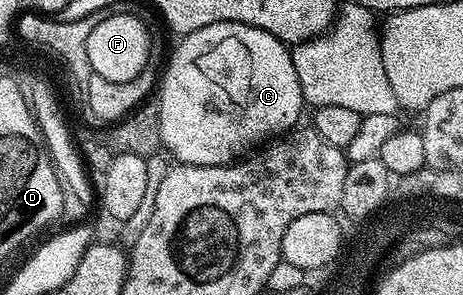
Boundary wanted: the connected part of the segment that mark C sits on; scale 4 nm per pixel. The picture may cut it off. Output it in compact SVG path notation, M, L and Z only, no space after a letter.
M224 21L223 23L211 23L194 33L184 34L178 41L181 42L178 43L177 50L174 53L172 50L168 54L167 64L160 74L159 93L161 89L161 102L157 101L155 105L159 119L161 143L166 150L169 148L169 153L173 156L172 160L174 162L183 165L232 165L234 161L244 158L250 151L256 150L262 143L268 142L274 135L288 134L300 122L297 120L301 117L301 109L306 108L306 103L305 96L301 94L301 88L299 87L299 75L295 75L293 54L290 46L286 45L284 41L275 39L275 35L271 35L259 27Z

